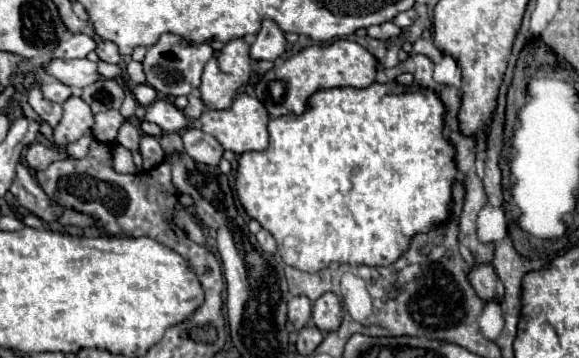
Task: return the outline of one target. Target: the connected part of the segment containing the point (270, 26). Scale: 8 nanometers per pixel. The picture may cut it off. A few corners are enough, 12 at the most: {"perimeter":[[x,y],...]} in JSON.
{"perimeter":[[264,21],[250,47],[256,61],[276,61],[286,49],[284,33]]}

